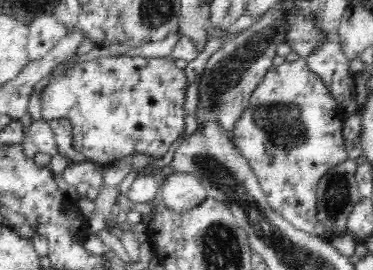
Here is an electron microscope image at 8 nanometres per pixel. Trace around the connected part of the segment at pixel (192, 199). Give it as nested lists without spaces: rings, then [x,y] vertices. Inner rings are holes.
[[[173,173],[165,178],[161,200],[168,209],[178,212],[190,210],[207,197],[204,183],[194,175]]]

